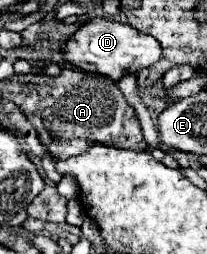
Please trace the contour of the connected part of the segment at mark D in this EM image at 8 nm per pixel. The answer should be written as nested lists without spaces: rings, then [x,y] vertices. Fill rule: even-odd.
[[[98,16],[82,24],[78,32],[68,38],[68,42],[62,46],[62,58],[82,72],[98,72],[112,80],[120,80],[128,70],[136,72],[148,64],[154,64],[160,58],[160,44],[154,36],[142,34],[130,24]]]

